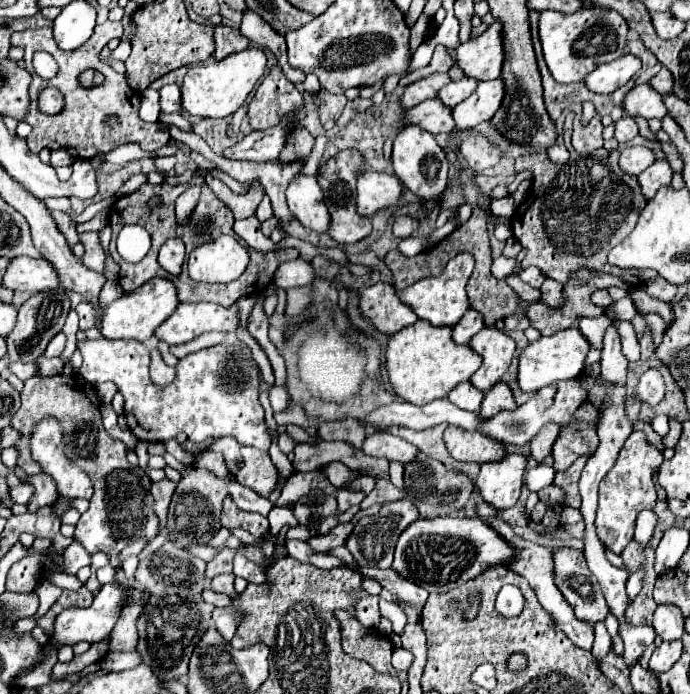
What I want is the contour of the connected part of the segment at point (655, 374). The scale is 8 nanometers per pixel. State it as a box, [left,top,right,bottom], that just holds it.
[637,369,665,405]

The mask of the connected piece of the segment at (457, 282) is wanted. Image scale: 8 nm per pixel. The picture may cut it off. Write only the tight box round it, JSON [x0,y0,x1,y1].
[397,253,473,327]

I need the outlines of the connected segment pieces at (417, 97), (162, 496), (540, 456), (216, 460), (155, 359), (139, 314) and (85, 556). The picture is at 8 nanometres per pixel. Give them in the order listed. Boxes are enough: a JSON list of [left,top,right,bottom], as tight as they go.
[[399,73,451,109],[151,479,175,531],[531,423,559,463],[197,453,229,477],[151,349,175,385],[101,279,179,341],[62,539,91,575]]

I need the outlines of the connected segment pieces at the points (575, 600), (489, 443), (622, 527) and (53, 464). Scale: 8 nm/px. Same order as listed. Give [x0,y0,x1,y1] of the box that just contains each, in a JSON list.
[[553,549,609,625],[443,425,505,463],[595,431,663,555],[29,417,93,519]]

